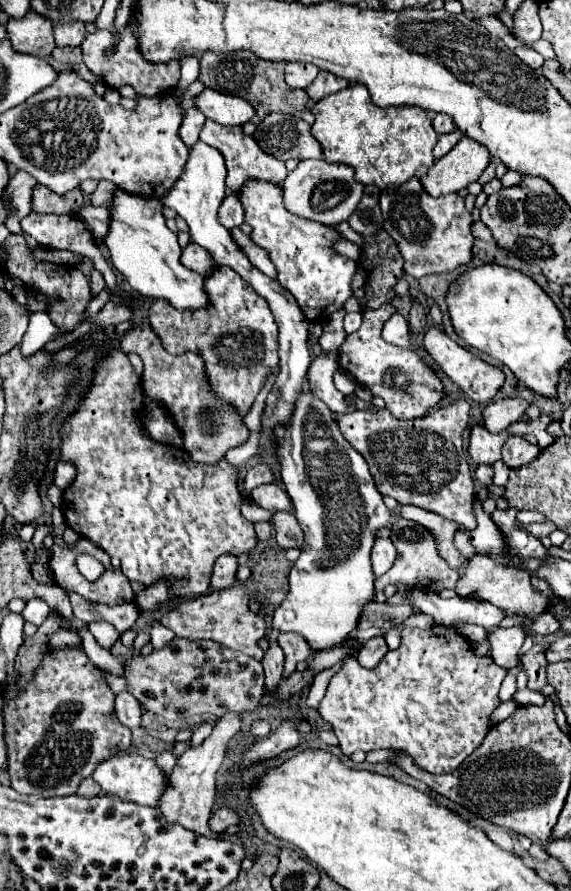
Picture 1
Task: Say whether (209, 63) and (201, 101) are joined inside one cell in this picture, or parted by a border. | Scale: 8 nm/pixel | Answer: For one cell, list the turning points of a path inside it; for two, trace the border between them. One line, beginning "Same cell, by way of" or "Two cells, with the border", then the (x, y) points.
Two cells, with the border (206, 88), (246, 100), (256, 111), (256, 120)

